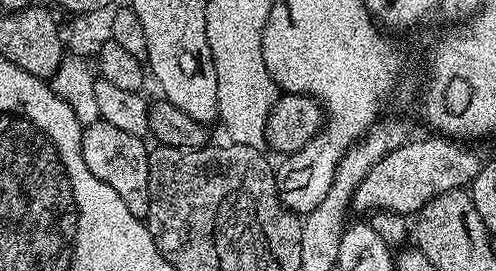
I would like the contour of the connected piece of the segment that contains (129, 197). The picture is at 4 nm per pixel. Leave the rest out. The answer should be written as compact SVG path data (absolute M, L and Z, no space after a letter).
M103 121L85 126L83 133L82 157L86 161L86 169L90 169L90 173L94 173L94 177L98 177L98 181L110 185L114 189L114 193L118 193L118 197L122 197L122 202L126 205L126 209L130 209L130 213L134 213L134 217L147 220L148 210L150 209L149 144L144 144L145 140L141 136L134 133L126 133L122 129Z

